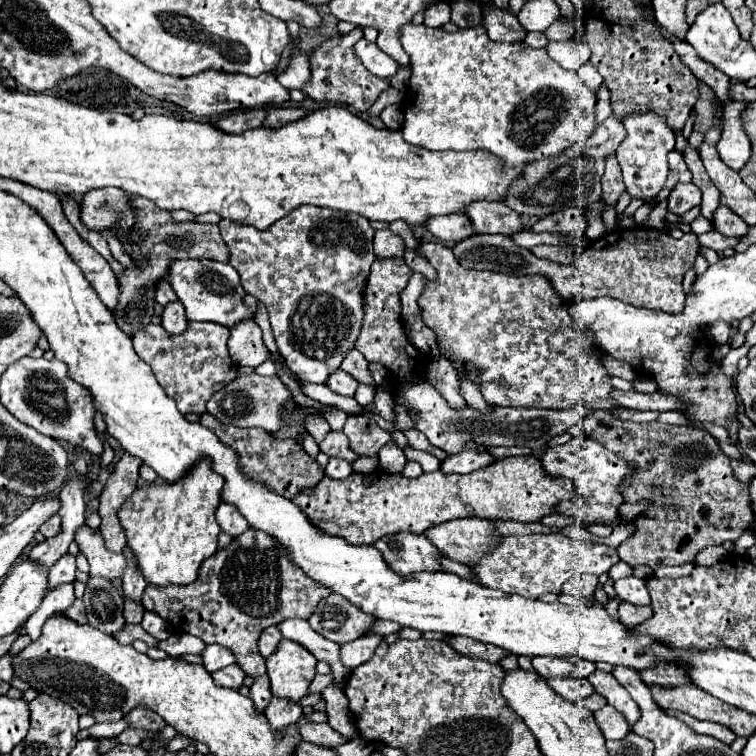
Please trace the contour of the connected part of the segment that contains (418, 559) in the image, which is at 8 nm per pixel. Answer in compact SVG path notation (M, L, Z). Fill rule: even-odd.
M390 534L376 540L374 546L382 552L382 558L398 576L410 576L414 572L442 572L442 552L430 544L424 534Z

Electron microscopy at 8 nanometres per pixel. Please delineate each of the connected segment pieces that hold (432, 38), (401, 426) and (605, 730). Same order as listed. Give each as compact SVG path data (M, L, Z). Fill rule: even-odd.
M404 24L400 28L400 42L402 48L410 54L412 60L412 76L410 76L410 84L408 84L408 100L406 100L406 122L402 126L402 134L404 140L414 144L414 146L422 146L428 150L478 150L484 148L492 154L496 154L498 158L502 158L508 166L518 166L518 164L528 164L534 160L542 160L548 156L554 156L562 150L566 150L568 146L576 144L576 142L586 142L586 138L592 136L592 128L594 128L594 120L596 120L596 94L584 84L584 80L570 70L564 70L560 64L556 64L548 52L544 48L530 48L528 44L498 44L488 40L486 30L482 30L480 26L476 28L466 28L460 32L444 32L442 28L426 28L424 24Z
M396 406L396 422L394 422L394 426L396 426L398 430L402 430L402 432L414 428L412 418L410 418L410 414L408 414L408 410L406 410L404 406Z
M608 704L604 708L600 708L598 712L594 712L594 718L606 740L622 740L632 732L626 718L622 718L618 714L618 710Z

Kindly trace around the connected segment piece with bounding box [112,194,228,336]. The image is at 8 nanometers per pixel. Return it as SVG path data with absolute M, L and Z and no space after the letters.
M130 196L130 204L134 204L134 212L138 214L138 224L130 232L120 232L114 228L116 238L126 244L130 242L130 236L144 236L142 244L132 250L130 258L134 266L126 266L122 274L118 276L118 308L112 312L118 328L124 334L134 336L138 328L146 328L154 316L154 280L166 278L166 272L174 260L184 260L184 258L210 258L218 262L228 262L228 248L226 242L220 236L220 230L216 224L200 224L200 222L174 222L170 212L162 212L162 208L150 204L150 200L142 196Z

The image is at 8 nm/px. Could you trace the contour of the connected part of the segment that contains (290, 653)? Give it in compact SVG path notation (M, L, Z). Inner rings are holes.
M282 640L278 650L266 660L270 688L276 696L300 702L310 694L310 682L316 676L316 658L294 644L292 640Z

